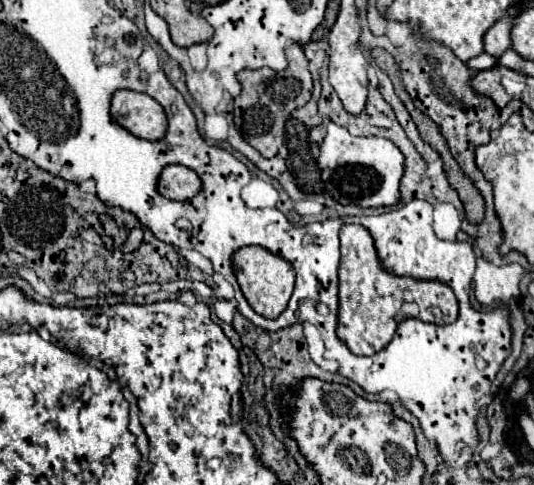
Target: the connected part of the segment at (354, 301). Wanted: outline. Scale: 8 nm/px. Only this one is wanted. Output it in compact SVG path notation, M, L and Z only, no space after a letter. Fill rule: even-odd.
M343 224L339 230L341 236L341 264L339 264L339 326L337 336L349 346L357 356L371 356L377 352L379 344L385 348L395 336L397 322L395 316L403 302L415 302L421 310L419 320L433 324L451 324L457 320L459 304L453 290L443 282L425 282L413 278L399 278L381 268L381 262L375 254L371 234L363 226ZM431 308L439 308L441 316L435 316Z

